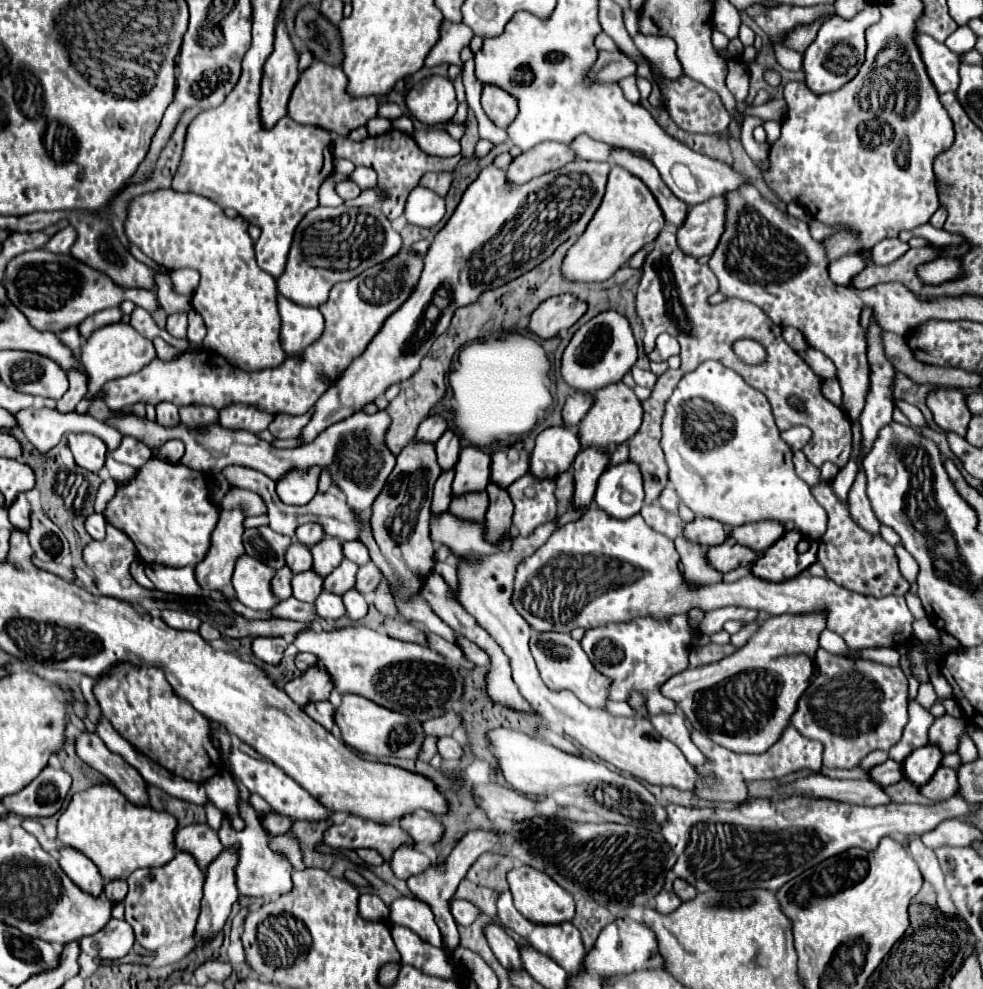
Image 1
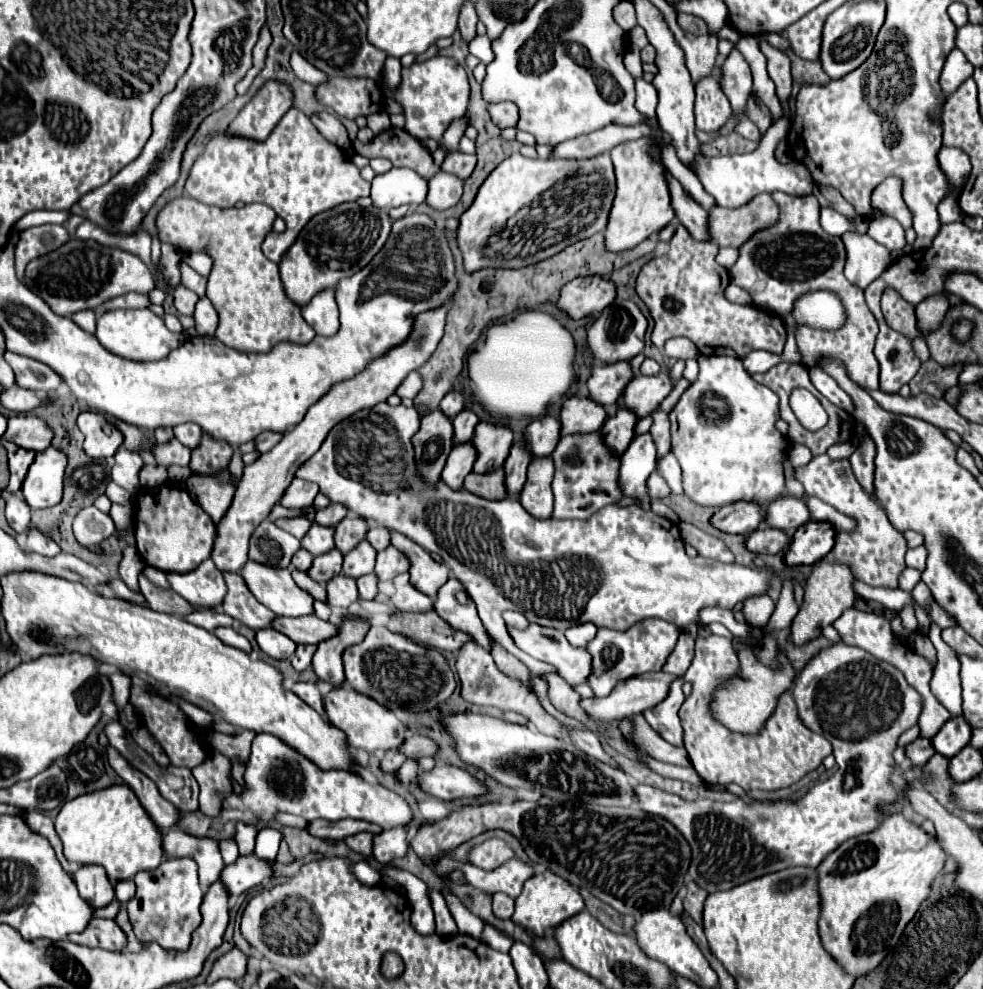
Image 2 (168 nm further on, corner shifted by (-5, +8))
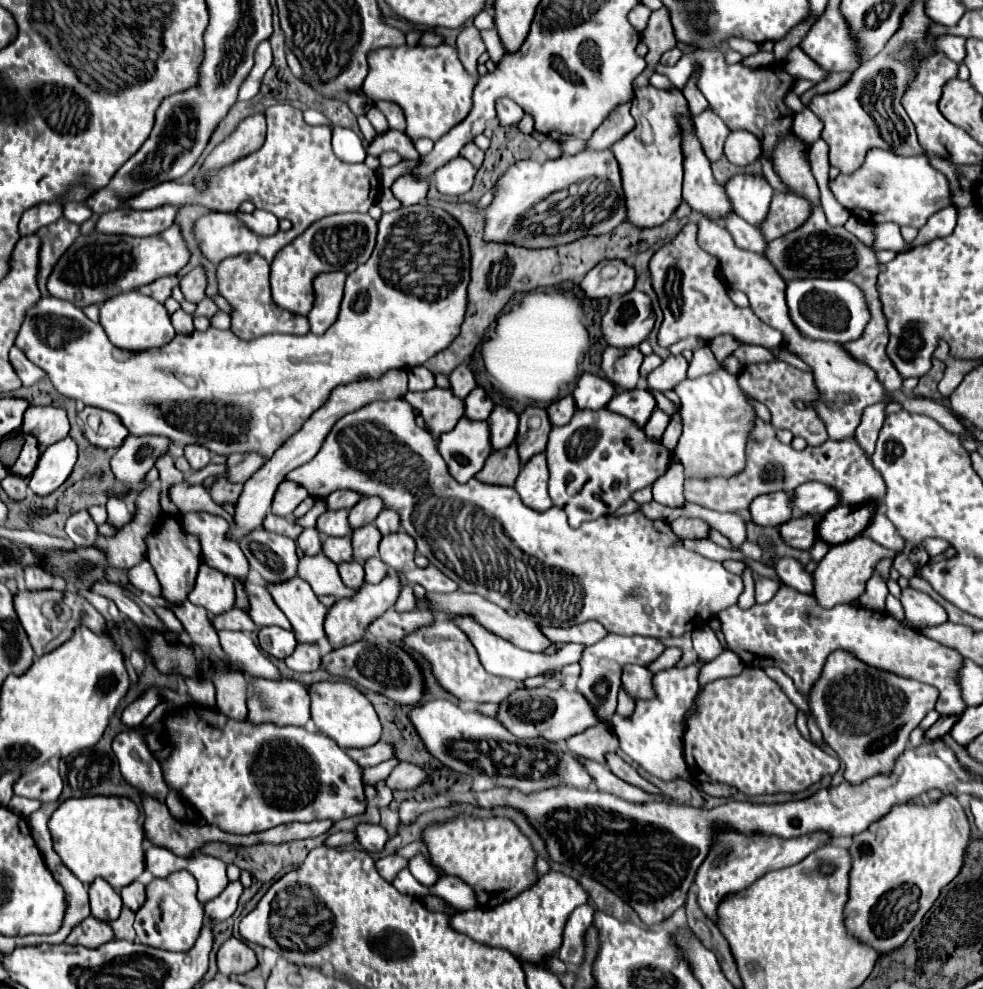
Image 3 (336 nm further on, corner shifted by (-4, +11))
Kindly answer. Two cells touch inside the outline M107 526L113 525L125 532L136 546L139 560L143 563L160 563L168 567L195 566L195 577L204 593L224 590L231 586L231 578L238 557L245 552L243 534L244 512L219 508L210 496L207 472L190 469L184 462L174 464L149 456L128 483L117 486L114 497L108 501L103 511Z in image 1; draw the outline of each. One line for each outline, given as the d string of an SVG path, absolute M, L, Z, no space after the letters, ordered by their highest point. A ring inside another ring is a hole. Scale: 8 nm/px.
M149 456L128 483L117 486L114 497L108 501L103 511L107 526L113 525L125 532L136 546L139 560L143 563L160 563L168 567L196 566L205 558L211 545L211 534L216 528L221 508L210 496L207 472L190 469L184 462L174 464Z
M221 509L211 545L201 563L195 566L195 577L204 593L224 590L231 586L231 578L238 557L245 552L243 534L244 512Z

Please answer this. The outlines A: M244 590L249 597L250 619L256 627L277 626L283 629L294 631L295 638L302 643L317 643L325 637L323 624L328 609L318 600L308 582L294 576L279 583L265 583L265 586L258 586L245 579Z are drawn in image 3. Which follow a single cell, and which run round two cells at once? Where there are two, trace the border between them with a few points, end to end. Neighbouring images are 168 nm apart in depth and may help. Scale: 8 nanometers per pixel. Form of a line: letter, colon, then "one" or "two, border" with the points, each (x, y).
A: two, border (265, 586), (275, 605), (285, 616), (292, 629)

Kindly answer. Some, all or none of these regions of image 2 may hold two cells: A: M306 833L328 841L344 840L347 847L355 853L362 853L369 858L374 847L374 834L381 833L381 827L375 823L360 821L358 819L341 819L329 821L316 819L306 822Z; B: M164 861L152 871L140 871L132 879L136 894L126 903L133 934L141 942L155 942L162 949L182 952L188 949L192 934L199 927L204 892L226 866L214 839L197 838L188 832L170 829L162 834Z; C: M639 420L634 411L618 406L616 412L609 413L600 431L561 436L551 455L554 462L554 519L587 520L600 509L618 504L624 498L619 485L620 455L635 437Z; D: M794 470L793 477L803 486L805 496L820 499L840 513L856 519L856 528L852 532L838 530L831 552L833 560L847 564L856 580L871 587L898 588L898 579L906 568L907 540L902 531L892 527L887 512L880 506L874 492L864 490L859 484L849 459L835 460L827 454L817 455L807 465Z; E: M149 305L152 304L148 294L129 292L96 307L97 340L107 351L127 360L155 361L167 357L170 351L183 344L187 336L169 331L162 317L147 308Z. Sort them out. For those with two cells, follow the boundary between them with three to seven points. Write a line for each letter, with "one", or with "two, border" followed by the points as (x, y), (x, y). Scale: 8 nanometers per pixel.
A: two, border (373, 834), (361, 831), (350, 834), (343, 839)
B: two, border (164, 860), (166, 858), (190, 858), (197, 867), (198, 883), (204, 891)
C: two, border (600, 431), (599, 433), (603, 441), (619, 456)
D: one
E: two, border (146, 308), (115, 308), (105, 310), (97, 317)

